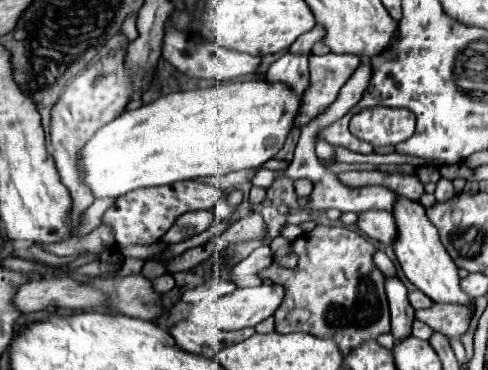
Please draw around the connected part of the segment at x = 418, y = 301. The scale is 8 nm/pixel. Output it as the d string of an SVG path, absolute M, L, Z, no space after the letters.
M415 290L415 292L409 292L409 304L415 308L415 310L419 310L419 308L429 308L429 306L433 306L433 302L423 294L423 292L419 292L419 290Z

